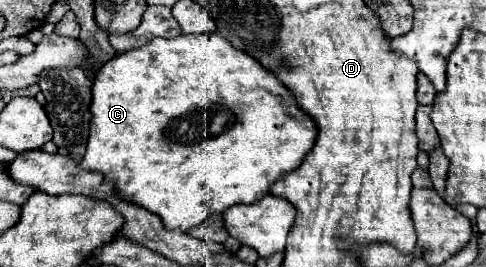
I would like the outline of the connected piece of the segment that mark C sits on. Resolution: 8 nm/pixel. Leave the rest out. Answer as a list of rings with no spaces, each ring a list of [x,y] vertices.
[[[204,33],[204,35],[178,35],[174,39],[162,39],[156,37],[148,45],[140,49],[132,49],[122,53],[120,57],[110,59],[104,67],[100,67],[100,75],[92,79],[92,103],[90,103],[92,119],[90,119],[90,139],[86,143],[86,153],[82,157],[82,167],[86,171],[100,171],[104,175],[104,181],[112,181],[116,187],[116,193],[122,195],[122,199],[128,199],[128,203],[136,203],[138,207],[148,209],[150,213],[158,215],[164,221],[164,227],[168,229],[180,229],[190,231],[192,227],[198,227],[204,223],[204,219],[212,213],[224,213],[228,207],[238,203],[256,203],[260,201],[272,183],[282,179],[282,175],[294,171],[304,155],[312,149],[316,139],[316,127],[312,119],[298,109],[292,93],[286,87],[280,87],[280,81],[274,79],[258,61],[254,61],[250,55],[234,49],[224,37],[218,33]]]

